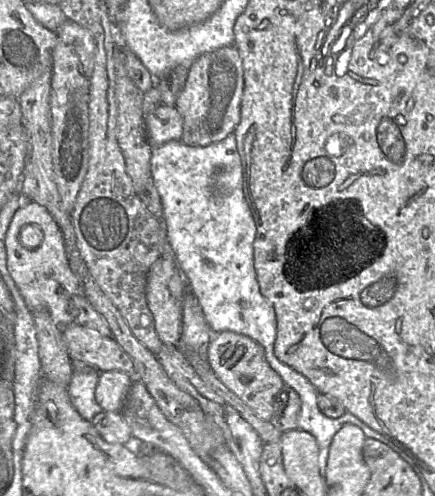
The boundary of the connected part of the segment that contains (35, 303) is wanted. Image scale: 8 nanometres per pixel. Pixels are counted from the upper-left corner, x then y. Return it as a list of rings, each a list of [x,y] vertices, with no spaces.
[[[25,202],[15,213],[6,234],[7,266],[28,308],[35,312],[46,309],[56,325],[63,328],[75,323],[68,311],[68,302],[76,294],[84,294],[81,281],[72,271],[63,233],[48,210],[37,202]]]

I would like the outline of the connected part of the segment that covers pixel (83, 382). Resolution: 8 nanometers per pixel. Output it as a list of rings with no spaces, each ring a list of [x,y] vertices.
[[[75,367],[68,386],[68,393],[73,407],[82,418],[90,422],[103,411],[95,398],[100,373],[93,367]]]

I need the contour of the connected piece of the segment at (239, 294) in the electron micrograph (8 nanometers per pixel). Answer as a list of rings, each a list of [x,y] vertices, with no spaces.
[[[234,132],[225,139],[208,146],[190,146],[180,140],[172,140],[154,147],[151,155],[151,176],[161,198],[168,242],[176,255],[184,279],[197,298],[210,330],[213,334],[223,331],[241,334],[263,347],[270,367],[281,377],[284,385],[292,388],[300,397],[301,408],[296,429],[308,432],[316,439],[320,475],[323,478],[325,476],[332,439],[345,424],[355,425],[363,431],[366,438],[373,438],[390,446],[391,443],[386,437],[348,412],[335,419],[323,415],[318,408],[319,393],[315,387],[307,378],[279,361],[275,356],[276,316],[273,306],[260,292],[255,274],[253,243],[256,236],[256,226],[244,196],[243,169]]]

